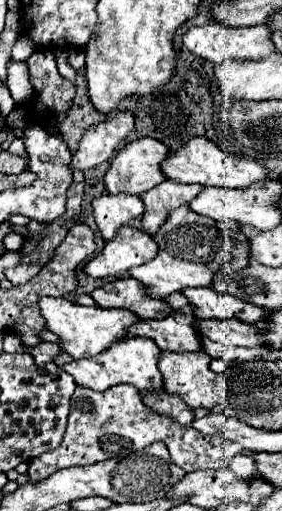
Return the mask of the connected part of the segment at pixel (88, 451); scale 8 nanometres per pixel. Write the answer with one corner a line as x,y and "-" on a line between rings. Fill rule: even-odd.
115,385
103,393
87,387
77,387
71,397
71,413
67,421
67,431
61,445
55,451
43,453
29,463
29,481
37,483
47,475
75,465
93,465
107,459
119,459
137,451
137,447
147,447
155,441
167,445
171,461
185,473
197,469
217,469
227,465
229,451
223,437
207,437
193,427
181,427
175,419
155,413
141,401
139,389
131,385

